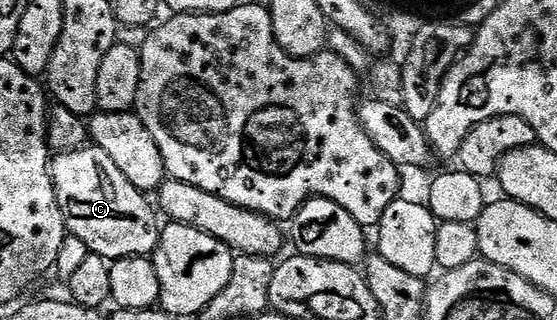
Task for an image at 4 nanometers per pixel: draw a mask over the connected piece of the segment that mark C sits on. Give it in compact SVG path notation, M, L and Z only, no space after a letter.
M87 144L81 150L54 154L50 163L54 191L66 217L69 233L84 240L91 254L107 260L150 256L158 247L160 214L143 191L137 190L112 164L112 156L98 146Z

